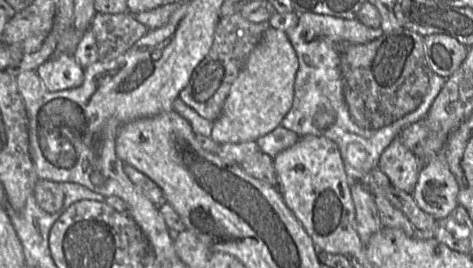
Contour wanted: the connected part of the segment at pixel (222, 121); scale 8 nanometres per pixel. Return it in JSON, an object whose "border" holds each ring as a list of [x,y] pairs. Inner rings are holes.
{"border":[[[269,27],[232,83],[221,114],[213,121],[210,138],[219,144],[256,141],[281,125],[293,103],[298,66],[287,33]]]}

